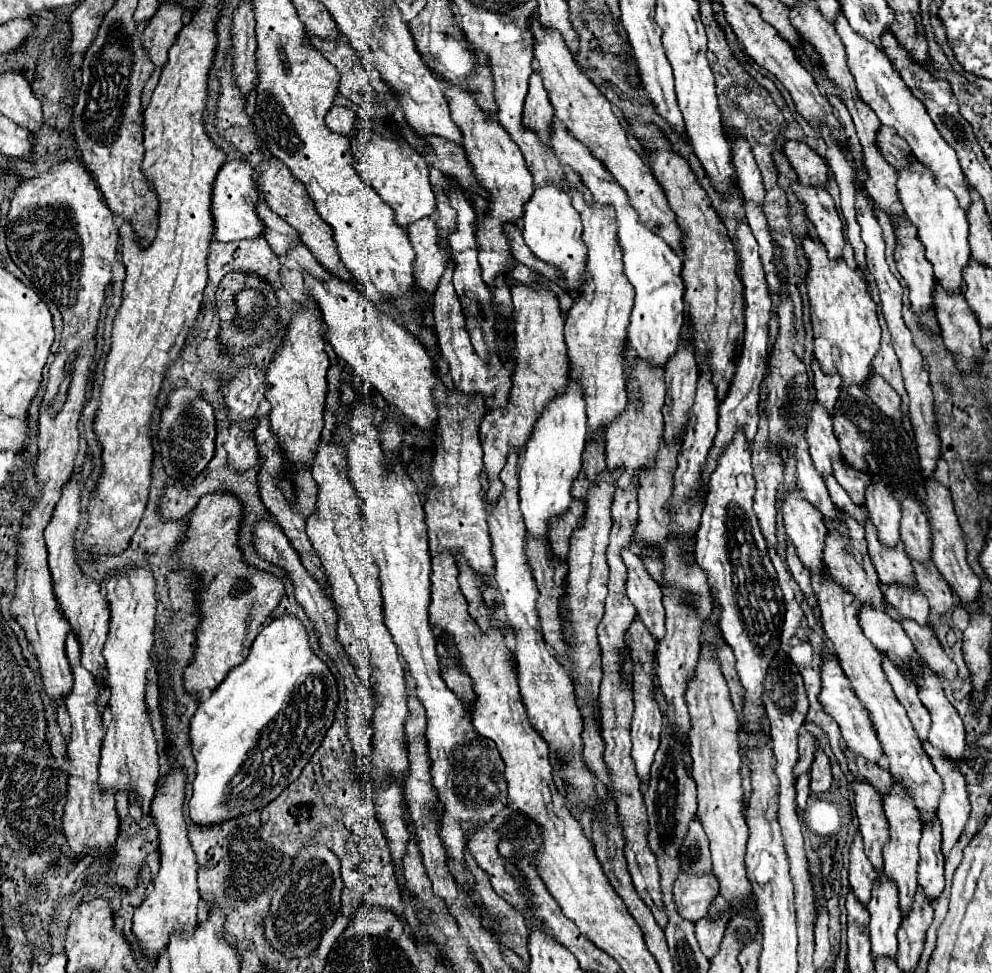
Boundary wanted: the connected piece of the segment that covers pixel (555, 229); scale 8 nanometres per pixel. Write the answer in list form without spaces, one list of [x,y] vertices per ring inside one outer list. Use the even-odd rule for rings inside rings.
[[[545,182],[543,186],[535,188],[535,192],[531,194],[531,198],[525,204],[525,222],[523,222],[523,238],[525,244],[531,248],[531,252],[545,260],[551,262],[559,268],[561,276],[567,280],[569,284],[569,294],[577,294],[579,292],[579,284],[583,282],[583,270],[585,270],[585,244],[581,240],[581,216],[579,212],[571,206],[571,198],[567,192],[563,192],[561,188],[557,188],[551,182]]]

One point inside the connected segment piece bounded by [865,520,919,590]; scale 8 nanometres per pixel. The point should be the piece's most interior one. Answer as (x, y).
(893, 567)

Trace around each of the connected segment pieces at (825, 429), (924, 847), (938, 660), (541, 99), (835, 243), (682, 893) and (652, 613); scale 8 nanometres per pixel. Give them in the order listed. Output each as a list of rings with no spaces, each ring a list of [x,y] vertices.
[[[813,404],[805,438],[809,442],[815,470],[821,474],[823,480],[833,476],[833,462],[843,462],[843,454],[839,448],[839,440],[833,432],[833,422],[821,404]]]
[[[935,826],[935,830],[923,830],[923,838],[919,844],[919,886],[923,888],[929,902],[935,902],[943,888],[943,852],[941,852],[941,826]]]
[[[903,622],[903,630],[907,632],[907,636],[911,638],[913,646],[917,648],[919,656],[925,660],[925,664],[935,672],[941,674],[945,680],[953,682],[957,678],[957,666],[955,662],[945,654],[945,650],[941,648],[933,628],[923,628],[923,626],[915,626],[915,622]]]
[[[533,72],[529,78],[529,94],[525,98],[523,118],[527,120],[527,126],[535,130],[543,144],[549,144],[551,138],[551,124],[555,118],[555,110],[549,100],[549,92],[541,82],[539,72]]]
[[[793,184],[797,198],[807,206],[807,216],[819,234],[829,258],[839,260],[843,256],[843,248],[847,244],[843,236],[843,222],[833,204],[833,198],[825,188],[809,188],[801,184]]]
[[[711,870],[705,874],[681,872],[675,882],[673,894],[683,918],[691,918],[693,922],[697,922],[707,914],[707,908],[719,894],[719,880]]]
[[[623,550],[627,564],[627,598],[637,608],[637,618],[647,626],[657,642],[665,638],[665,608],[659,584],[647,574],[641,558],[631,550]]]

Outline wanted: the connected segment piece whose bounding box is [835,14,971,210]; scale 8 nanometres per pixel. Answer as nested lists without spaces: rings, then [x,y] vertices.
[[[843,14],[839,16],[839,22],[835,22],[835,30],[841,36],[843,44],[845,44],[845,52],[847,52],[847,64],[851,74],[855,76],[857,88],[859,88],[859,96],[875,110],[875,114],[879,116],[881,124],[895,128],[895,132],[905,138],[913,150],[913,154],[917,156],[919,162],[923,162],[923,166],[927,166],[933,174],[935,174],[935,184],[949,188],[955,192],[959,206],[963,210],[969,210],[971,206],[971,196],[969,196],[969,186],[967,186],[967,178],[959,166],[957,154],[955,150],[941,138],[941,134],[937,132],[933,120],[929,118],[923,102],[919,102],[911,90],[905,86],[905,82],[901,80],[899,74],[893,72],[891,62],[885,58],[885,54],[879,54],[879,50],[875,46],[871,46],[869,42],[863,42],[863,38],[859,38],[847,18],[843,18]]]

